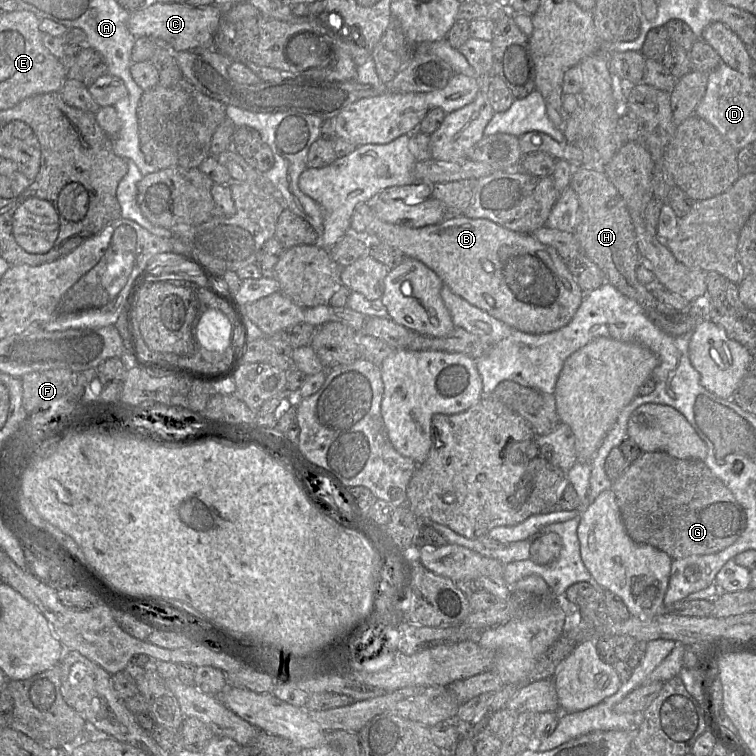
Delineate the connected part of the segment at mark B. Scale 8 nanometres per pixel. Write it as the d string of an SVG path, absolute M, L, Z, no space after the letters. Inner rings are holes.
M363 203L354 209L350 220L350 232L361 238L375 237L382 244L402 252L406 258L422 262L437 274L452 293L525 333L546 334L560 329L569 323L584 299L585 293L554 248L540 243L531 234L509 230L487 219L446 216L438 224L408 228L380 220L374 214L371 203Z

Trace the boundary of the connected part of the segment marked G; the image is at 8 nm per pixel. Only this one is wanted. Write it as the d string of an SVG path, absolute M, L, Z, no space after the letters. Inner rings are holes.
M643 452L621 476L612 480L610 490L616 497L630 538L638 544L650 545L665 552L673 560L720 552L735 543L747 528L745 508L701 460L680 459L665 452Z

